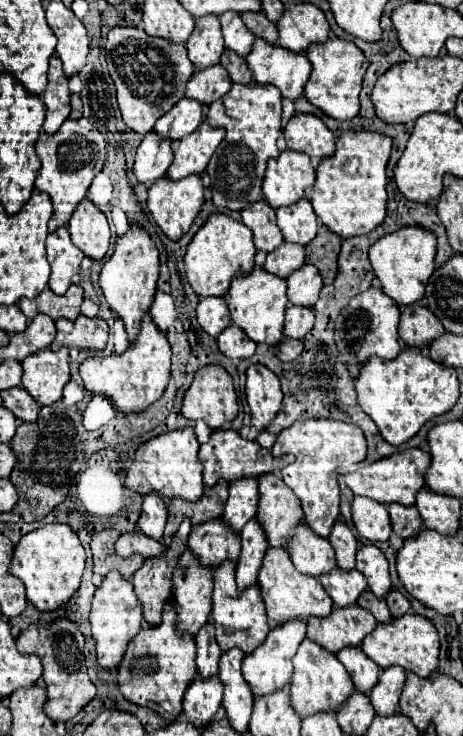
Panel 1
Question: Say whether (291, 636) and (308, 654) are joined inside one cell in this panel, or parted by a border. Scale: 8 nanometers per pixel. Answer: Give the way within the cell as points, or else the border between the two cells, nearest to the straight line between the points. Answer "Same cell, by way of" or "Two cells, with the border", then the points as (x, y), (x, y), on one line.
Two cells, with the border (289, 686), (294, 673), (294, 665), (292, 662), (293, 657), (297, 654), (298, 648), (301, 646), (301, 643), (306, 638)

